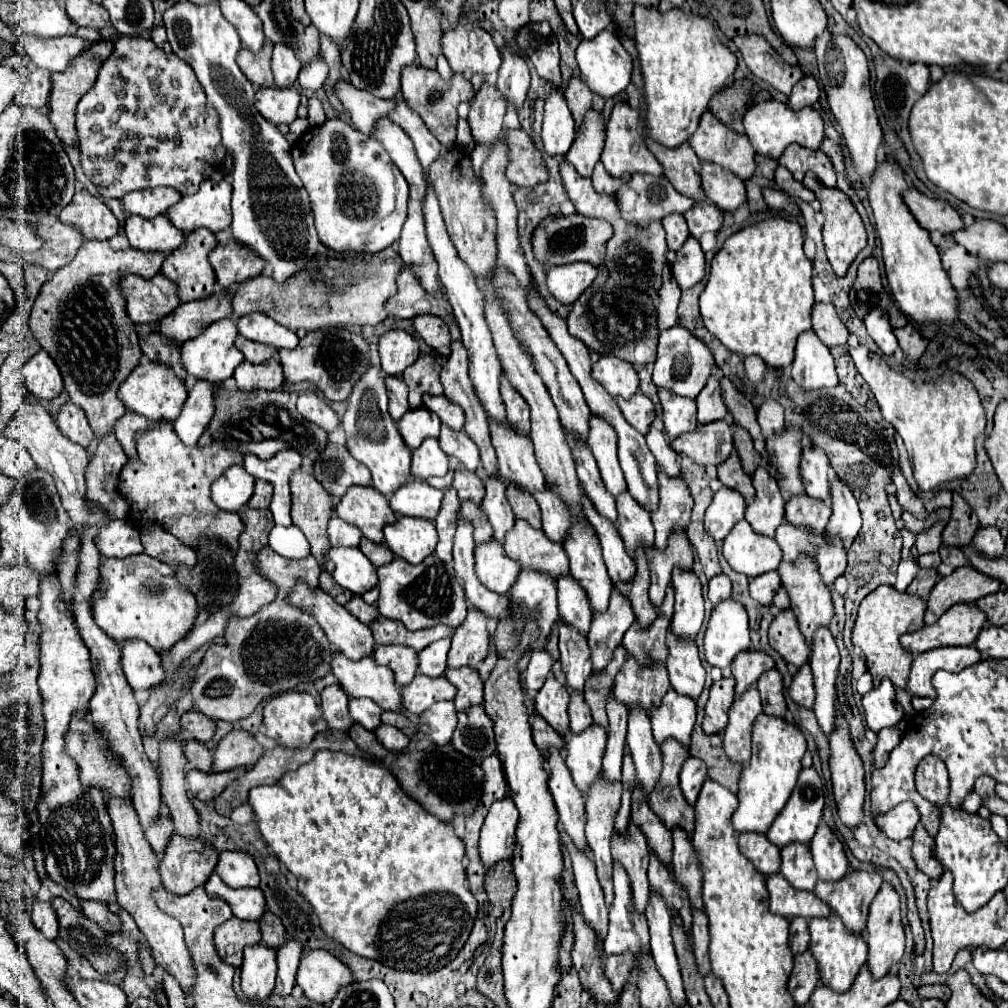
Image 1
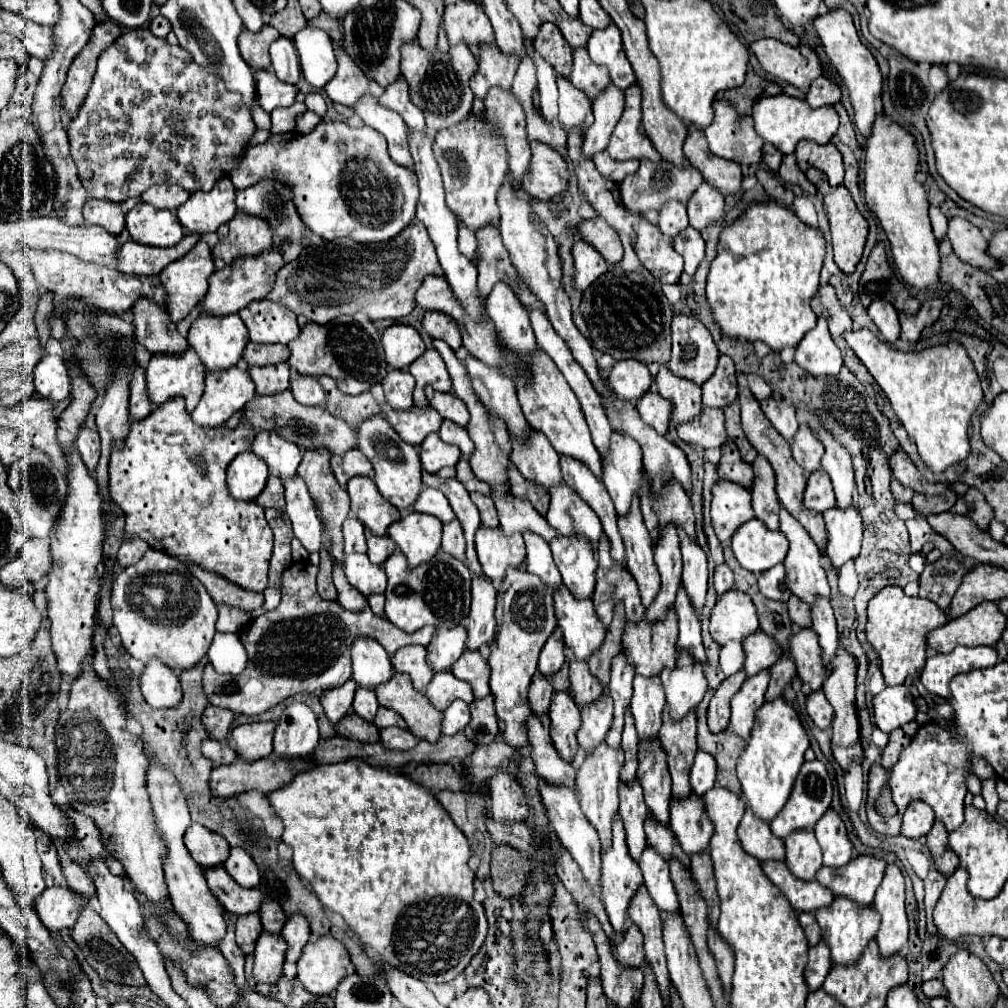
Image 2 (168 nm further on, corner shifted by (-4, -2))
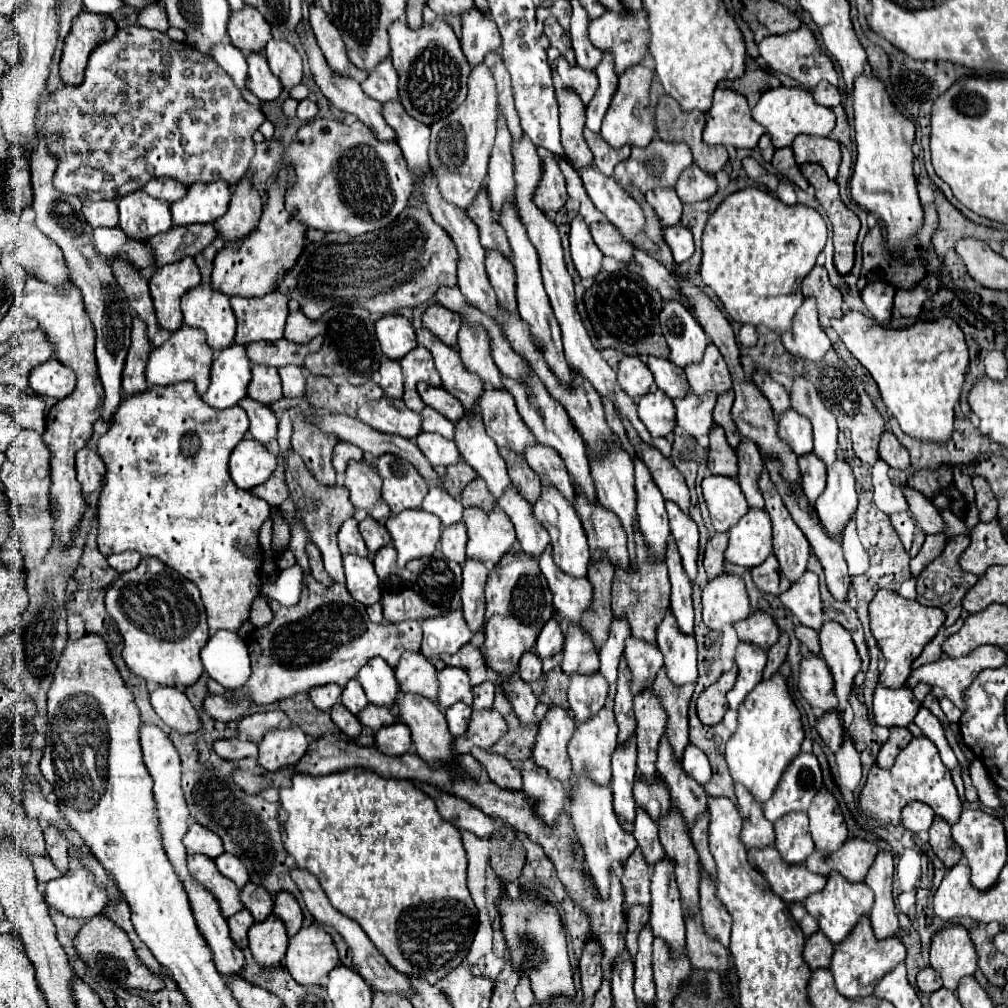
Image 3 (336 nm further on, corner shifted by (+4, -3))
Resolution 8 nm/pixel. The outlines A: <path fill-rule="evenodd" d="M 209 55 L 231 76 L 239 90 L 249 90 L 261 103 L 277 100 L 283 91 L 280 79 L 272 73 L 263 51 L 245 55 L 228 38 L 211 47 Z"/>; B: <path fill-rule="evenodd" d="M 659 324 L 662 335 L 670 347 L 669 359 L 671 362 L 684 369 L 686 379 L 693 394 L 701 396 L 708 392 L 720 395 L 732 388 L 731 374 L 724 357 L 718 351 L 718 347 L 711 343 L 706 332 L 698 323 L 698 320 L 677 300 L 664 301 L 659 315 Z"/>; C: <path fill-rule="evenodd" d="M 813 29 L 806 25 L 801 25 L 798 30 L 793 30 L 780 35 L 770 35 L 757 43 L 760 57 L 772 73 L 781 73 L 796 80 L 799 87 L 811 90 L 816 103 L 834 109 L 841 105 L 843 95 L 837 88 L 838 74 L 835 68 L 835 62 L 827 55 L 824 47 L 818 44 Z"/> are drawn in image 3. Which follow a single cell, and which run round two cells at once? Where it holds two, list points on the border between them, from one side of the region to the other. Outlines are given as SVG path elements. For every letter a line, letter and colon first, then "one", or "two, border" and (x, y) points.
A: two, border (246, 55), (246, 72), (245, 88)
B: two, border (709, 341), (705, 345), (701, 357), (697, 361), (688, 363), (684, 368)
C: two, border (836, 86), (826, 80), (821, 80), (811, 90)

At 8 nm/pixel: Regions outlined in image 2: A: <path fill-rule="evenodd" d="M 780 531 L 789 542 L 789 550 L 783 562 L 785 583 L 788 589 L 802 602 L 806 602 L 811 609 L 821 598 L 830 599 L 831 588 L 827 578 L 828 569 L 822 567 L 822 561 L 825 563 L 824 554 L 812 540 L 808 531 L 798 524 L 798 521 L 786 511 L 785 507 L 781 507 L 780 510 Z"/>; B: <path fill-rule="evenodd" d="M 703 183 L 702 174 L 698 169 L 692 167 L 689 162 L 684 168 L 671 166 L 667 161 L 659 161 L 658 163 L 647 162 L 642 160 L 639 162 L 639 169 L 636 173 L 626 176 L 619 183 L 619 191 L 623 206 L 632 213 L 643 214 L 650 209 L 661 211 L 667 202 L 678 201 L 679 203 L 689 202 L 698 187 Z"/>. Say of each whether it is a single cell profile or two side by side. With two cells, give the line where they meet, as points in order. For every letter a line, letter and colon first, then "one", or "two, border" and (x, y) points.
A: one
B: one

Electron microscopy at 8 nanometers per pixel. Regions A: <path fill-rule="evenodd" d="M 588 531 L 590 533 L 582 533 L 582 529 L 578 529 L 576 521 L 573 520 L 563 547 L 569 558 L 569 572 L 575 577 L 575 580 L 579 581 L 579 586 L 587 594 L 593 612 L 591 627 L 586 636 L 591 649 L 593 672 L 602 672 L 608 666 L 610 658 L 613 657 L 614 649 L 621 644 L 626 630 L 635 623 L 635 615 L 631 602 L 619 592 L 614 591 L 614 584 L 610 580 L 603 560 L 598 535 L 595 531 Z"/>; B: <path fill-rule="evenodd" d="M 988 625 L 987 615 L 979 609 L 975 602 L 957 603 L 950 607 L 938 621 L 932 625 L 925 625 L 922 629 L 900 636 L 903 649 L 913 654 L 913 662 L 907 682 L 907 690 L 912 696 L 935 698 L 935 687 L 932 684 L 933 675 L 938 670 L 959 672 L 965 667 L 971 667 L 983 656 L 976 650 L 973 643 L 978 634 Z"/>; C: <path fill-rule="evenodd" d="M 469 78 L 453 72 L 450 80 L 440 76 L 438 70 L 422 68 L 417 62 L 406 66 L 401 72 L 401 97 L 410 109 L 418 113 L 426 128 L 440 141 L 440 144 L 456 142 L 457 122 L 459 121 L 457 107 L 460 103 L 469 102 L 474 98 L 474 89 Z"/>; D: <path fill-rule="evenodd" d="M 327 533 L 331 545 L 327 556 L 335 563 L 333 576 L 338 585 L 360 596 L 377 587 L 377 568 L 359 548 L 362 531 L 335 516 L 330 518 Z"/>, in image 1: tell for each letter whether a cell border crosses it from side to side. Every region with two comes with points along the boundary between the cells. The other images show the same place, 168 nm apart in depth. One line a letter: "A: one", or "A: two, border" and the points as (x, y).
A: two, border (613, 590), (608, 599), (608, 607), (604, 611), (593, 612)
B: two, border (972, 644), (938, 646), (929, 650), (923, 650), (914, 655)
C: one
D: two, border (358, 547), (333, 546), (331, 548)

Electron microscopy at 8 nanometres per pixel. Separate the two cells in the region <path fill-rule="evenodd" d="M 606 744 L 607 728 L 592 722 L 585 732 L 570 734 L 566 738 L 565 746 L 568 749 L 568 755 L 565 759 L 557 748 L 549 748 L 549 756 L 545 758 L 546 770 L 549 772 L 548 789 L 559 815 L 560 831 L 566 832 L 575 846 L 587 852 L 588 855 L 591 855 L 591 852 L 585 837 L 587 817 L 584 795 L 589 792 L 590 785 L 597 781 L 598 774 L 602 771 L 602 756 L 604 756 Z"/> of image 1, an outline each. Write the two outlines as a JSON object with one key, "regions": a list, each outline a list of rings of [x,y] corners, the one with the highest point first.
{"regions":[[[[592,722],[585,732],[570,734],[565,746],[568,755],[566,766],[571,771],[571,777],[583,795],[589,792],[590,785],[597,781],[602,771],[602,756],[606,750],[607,728]]],[[[549,748],[545,764],[549,772],[548,789],[559,815],[560,831],[566,832],[577,848],[591,855],[585,837],[585,796],[574,783],[571,771],[567,768],[559,749]]]]}

